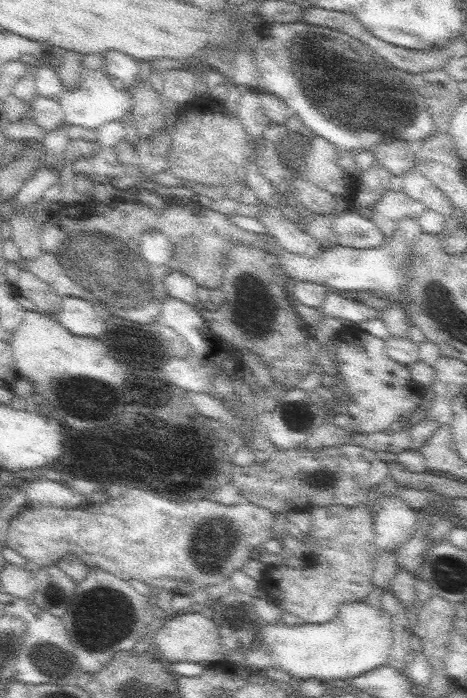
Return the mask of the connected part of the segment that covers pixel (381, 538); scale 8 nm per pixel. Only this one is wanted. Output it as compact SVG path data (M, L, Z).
M387 496L381 502L369 504L373 514L373 532L375 532L375 548L379 552L383 550L399 550L407 542L409 536L413 536L415 516L405 502L401 502L395 496Z

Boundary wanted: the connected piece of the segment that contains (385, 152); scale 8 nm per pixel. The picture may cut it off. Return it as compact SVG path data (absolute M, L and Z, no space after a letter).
M393 140L393 142L381 142L371 148L375 162L385 166L393 180L399 180L403 174L407 174L415 166L415 146L405 140Z

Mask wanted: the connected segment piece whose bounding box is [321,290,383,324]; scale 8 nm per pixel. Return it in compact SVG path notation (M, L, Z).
M329 290L329 294L325 296L325 302L321 304L321 312L325 314L325 318L339 318L345 322L365 322L365 320L373 320L373 318L381 318L383 310L375 310L369 308L367 304L361 304L357 300L349 300L339 296L337 292Z

